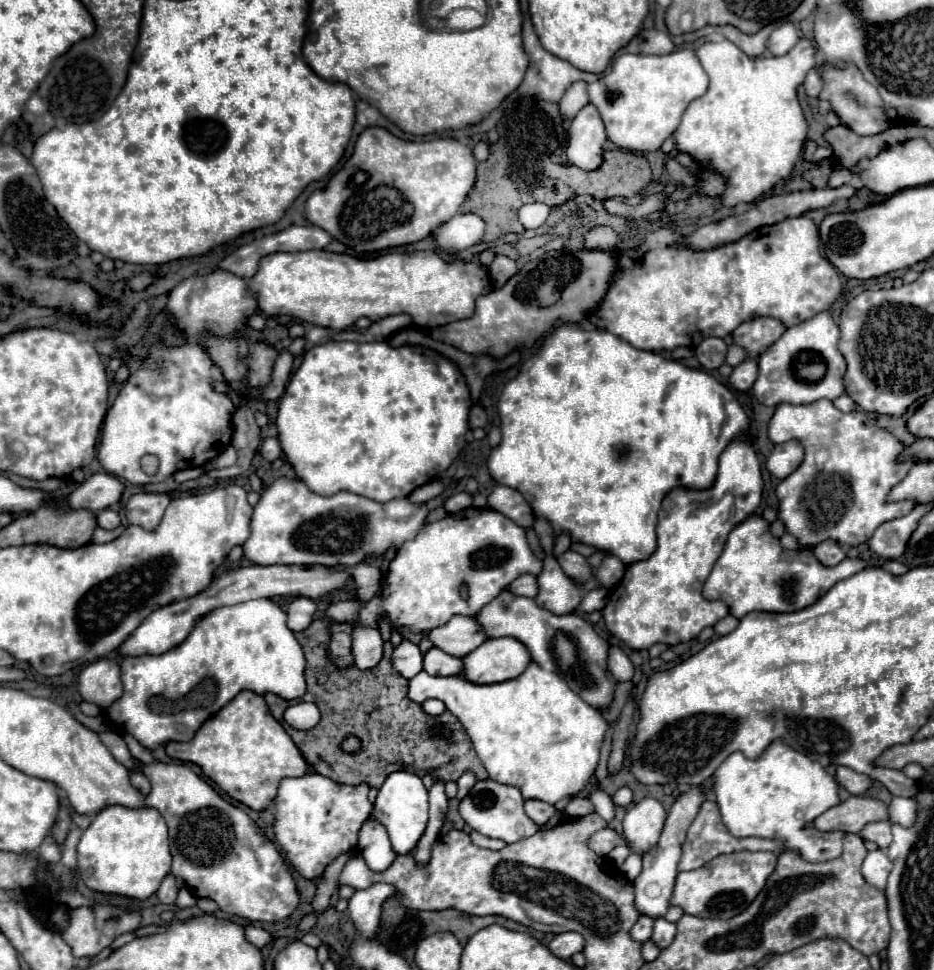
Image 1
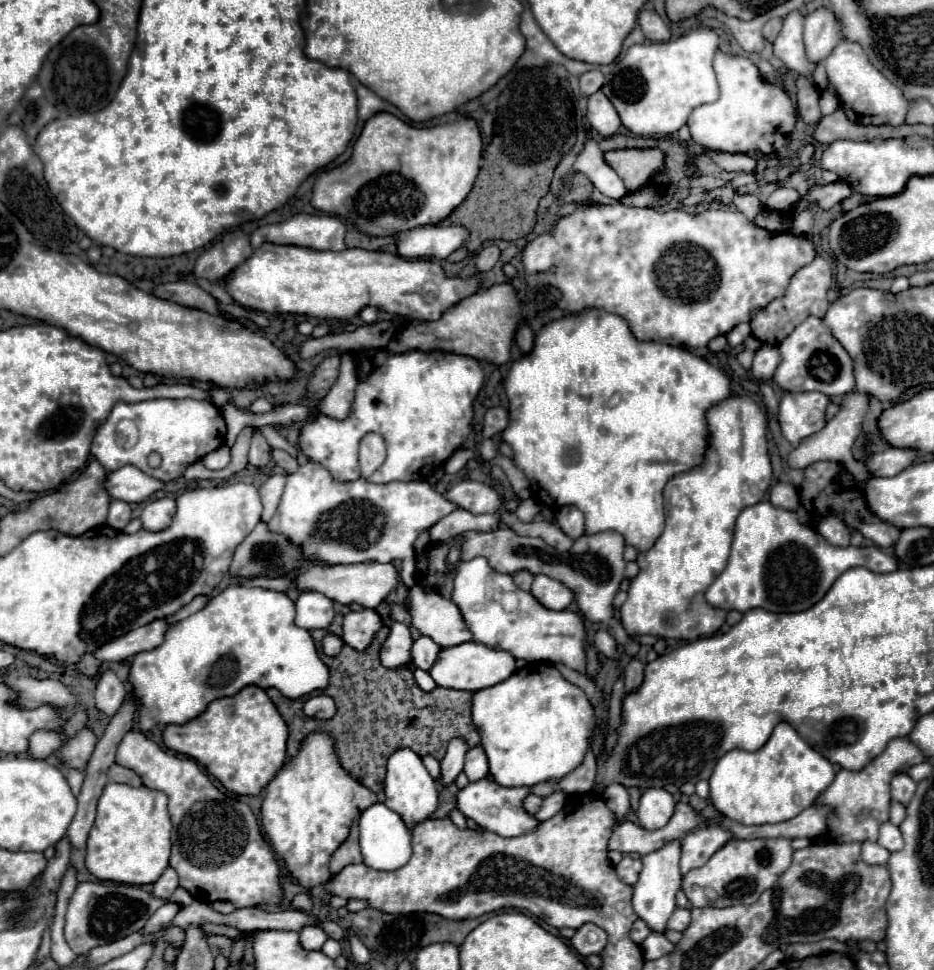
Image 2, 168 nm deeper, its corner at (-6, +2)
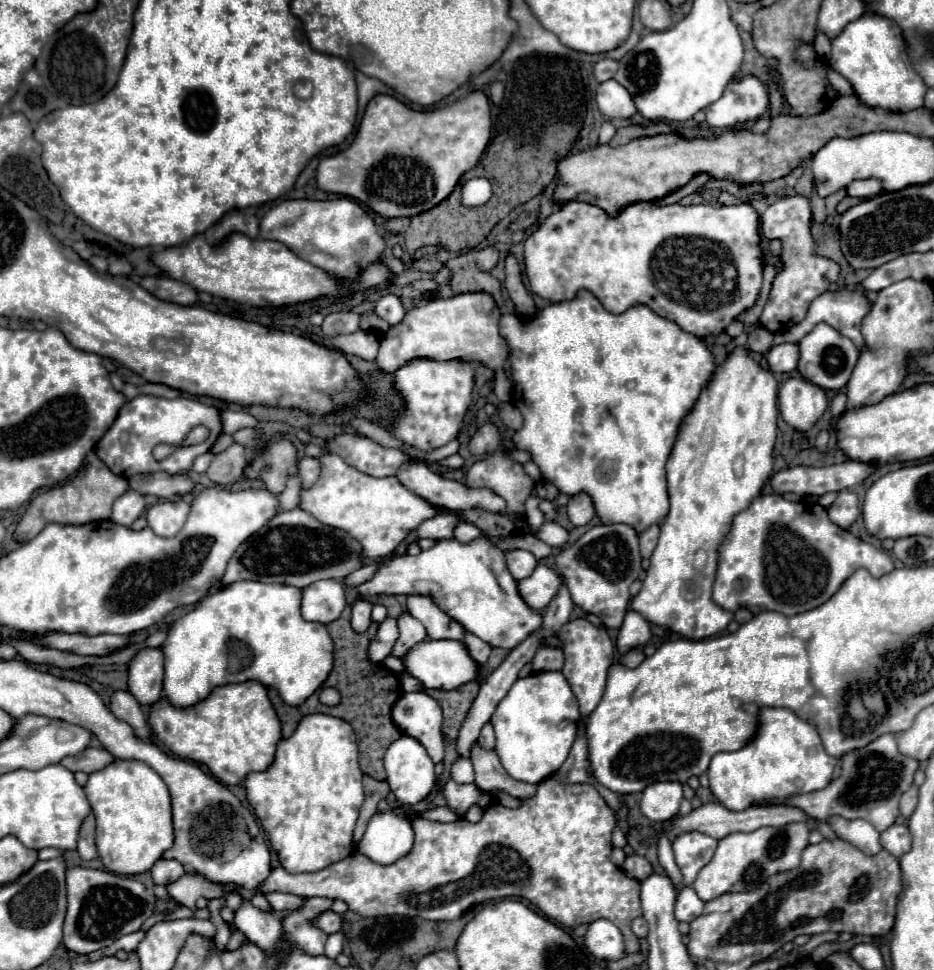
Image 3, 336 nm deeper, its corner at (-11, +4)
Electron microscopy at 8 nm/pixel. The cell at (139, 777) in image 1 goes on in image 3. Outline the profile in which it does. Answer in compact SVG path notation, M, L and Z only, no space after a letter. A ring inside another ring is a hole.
M88 747L84 749L82 753L78 755L70 755L70 757L64 757L60 763L70 769L70 771L84 771L84 773L96 773L96 771L102 771L104 767L112 765L116 759L106 751L106 749L94 749L94 747Z

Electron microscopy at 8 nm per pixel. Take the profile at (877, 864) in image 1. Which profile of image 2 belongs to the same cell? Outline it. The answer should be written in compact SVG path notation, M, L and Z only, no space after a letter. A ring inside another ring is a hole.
M863 841L861 843L861 857L865 863L869 865L887 865L887 859L889 859L889 851L879 847L877 843L873 841Z

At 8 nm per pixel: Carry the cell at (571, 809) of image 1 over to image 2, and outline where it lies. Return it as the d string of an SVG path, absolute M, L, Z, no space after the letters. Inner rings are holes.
M553 793L553 795L549 795L549 797L545 797L543 799L543 805L541 805L541 809L533 815L535 819L539 819L539 821L545 821L545 819L549 819L549 817L553 817L555 813L557 813L557 809L563 805L563 801L565 801L565 793Z

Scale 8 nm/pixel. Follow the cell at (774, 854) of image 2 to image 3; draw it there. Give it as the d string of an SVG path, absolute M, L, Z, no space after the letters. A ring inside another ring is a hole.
M784 825L780 829L764 827L756 829L754 833L732 833L718 841L712 861L700 869L692 887L702 901L716 899L724 893L756 891L768 877L800 865L800 855L808 845L808 835L808 825Z

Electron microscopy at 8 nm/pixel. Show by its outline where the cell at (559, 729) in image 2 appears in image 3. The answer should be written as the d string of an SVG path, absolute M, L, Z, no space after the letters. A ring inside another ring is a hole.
M538 671L518 679L490 719L496 733L496 753L508 775L524 783L540 783L556 773L572 749L578 719L578 701L560 671Z

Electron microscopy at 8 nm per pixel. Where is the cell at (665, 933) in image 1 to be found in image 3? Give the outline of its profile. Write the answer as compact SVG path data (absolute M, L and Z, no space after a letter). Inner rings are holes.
M684 887L682 891L678 891L678 899L676 899L676 909L674 915L678 921L686 921L690 923L692 919L696 919L702 913L704 901L700 901L700 897L696 897L692 887Z

